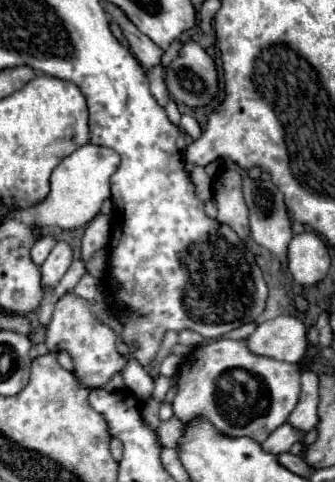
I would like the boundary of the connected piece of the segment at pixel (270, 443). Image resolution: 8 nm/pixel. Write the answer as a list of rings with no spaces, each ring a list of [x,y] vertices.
[[[289,423],[281,425],[279,429],[275,429],[265,441],[263,441],[263,451],[269,451],[273,455],[279,455],[279,453],[285,453],[291,449],[293,443],[301,441],[303,433],[297,431],[295,427],[291,427]]]

